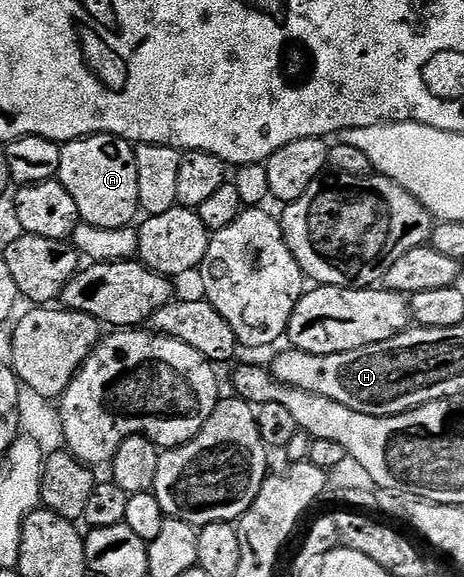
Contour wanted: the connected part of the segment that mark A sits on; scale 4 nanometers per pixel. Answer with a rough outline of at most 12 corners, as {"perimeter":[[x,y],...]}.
{"perimeter":[[111,133],[62,145],[56,180],[92,227],[139,216],[135,146]]}

